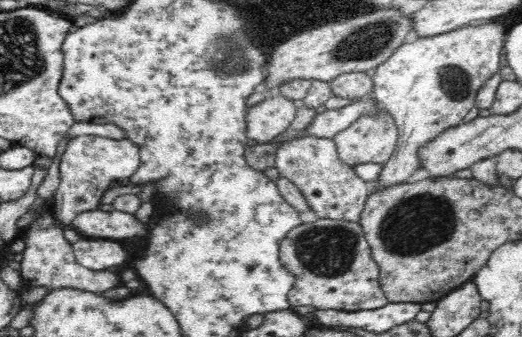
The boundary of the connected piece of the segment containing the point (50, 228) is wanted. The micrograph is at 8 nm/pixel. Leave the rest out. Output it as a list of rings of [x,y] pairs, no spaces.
[[[52,204],[36,207],[32,221],[24,229],[25,249],[21,261],[21,277],[28,287],[47,286],[51,289],[70,287],[82,291],[106,292],[124,285],[121,274],[110,270],[94,271],[82,266],[72,251],[72,244],[64,236],[65,225],[60,223]]]

